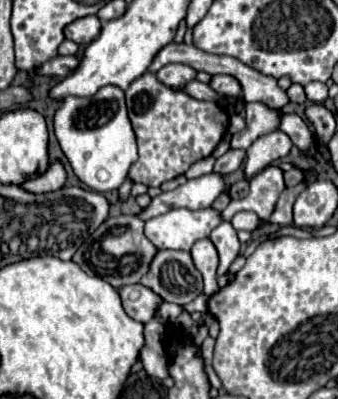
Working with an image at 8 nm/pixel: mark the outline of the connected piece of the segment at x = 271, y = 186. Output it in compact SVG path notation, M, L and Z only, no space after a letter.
M269 165L265 171L251 179L251 191L247 197L231 199L231 203L221 213L221 219L231 221L237 211L255 211L261 219L269 219L283 189L283 171Z

